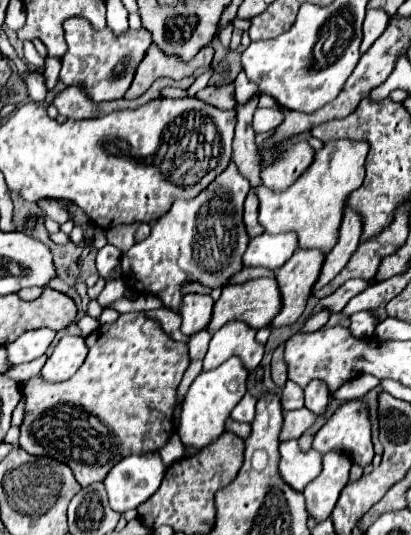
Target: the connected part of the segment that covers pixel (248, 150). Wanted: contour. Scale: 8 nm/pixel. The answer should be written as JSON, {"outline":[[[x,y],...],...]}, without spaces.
{"outline":[[[253,96],[245,104],[235,104],[237,112],[237,128],[235,128],[235,140],[233,140],[233,160],[239,168],[239,172],[251,182],[251,186],[259,186],[261,178],[261,156],[255,144],[255,130],[253,130],[253,112],[257,110],[259,96]]]}

